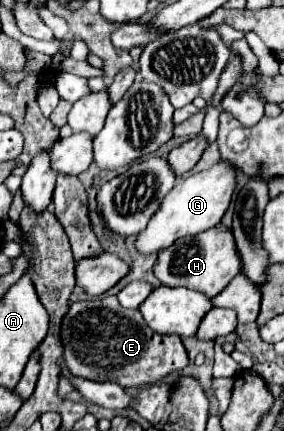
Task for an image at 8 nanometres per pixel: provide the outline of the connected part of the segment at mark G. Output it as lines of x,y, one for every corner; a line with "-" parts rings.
226,161
216,163
208,171
200,171
200,173
194,173
194,175
178,181
174,185
174,189
164,197
158,213
154,213
154,217
150,217
146,229
136,235
138,253
142,253
142,255
158,253
158,251
170,247
180,237
198,235
206,229
216,227
230,205
234,185
236,185
234,167

